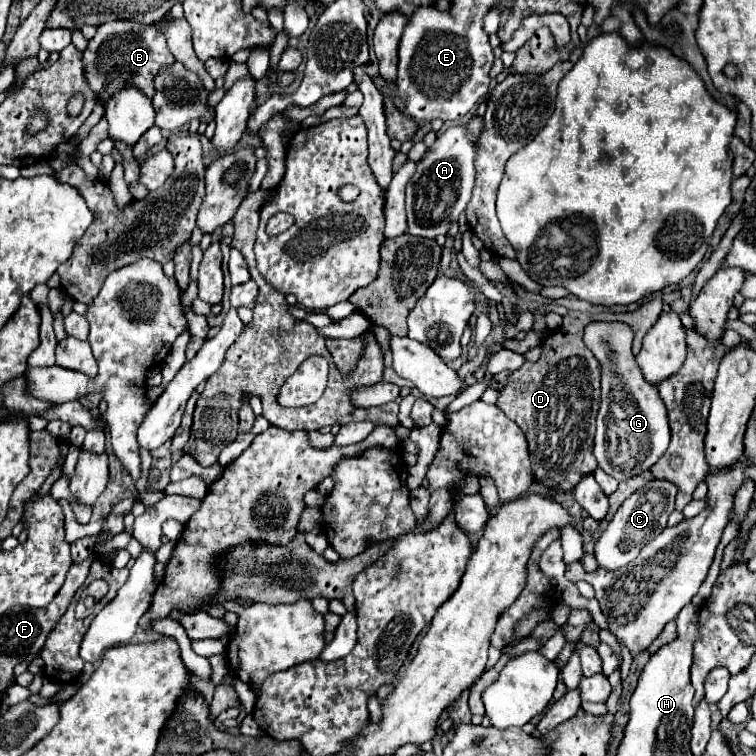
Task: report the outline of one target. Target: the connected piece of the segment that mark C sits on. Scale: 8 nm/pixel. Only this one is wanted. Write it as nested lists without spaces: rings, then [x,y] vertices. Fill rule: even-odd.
[[[654,479],[646,483],[642,489],[634,491],[614,513],[612,521],[608,523],[606,531],[600,535],[600,539],[594,543],[594,557],[600,567],[606,569],[618,569],[622,565],[628,565],[634,557],[638,557],[642,545],[650,539],[654,539],[668,521],[668,515],[674,511],[674,497],[676,497],[676,485],[670,481]]]

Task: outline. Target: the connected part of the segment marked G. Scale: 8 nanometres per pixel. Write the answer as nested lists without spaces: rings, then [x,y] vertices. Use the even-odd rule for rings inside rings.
[[[590,323],[584,329],[584,343],[594,353],[594,357],[602,365],[602,403],[598,413],[598,429],[594,437],[594,457],[598,461],[598,467],[620,481],[620,473],[626,477],[634,477],[646,469],[650,469],[662,453],[668,449],[670,443],[670,427],[668,427],[668,413],[664,407],[664,401],[658,395],[658,389],[644,381],[634,355],[630,351],[632,347],[632,329],[626,323]]]

